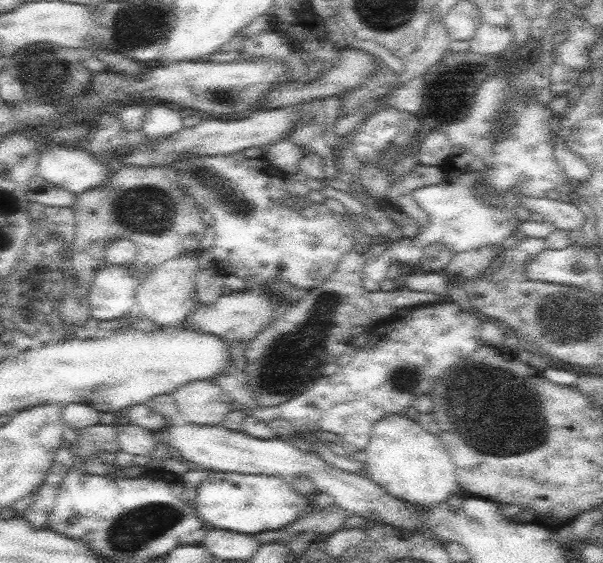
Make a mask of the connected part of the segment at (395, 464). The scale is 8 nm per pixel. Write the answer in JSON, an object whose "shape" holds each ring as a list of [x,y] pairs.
{"shape":[[[404,413],[386,415],[375,422],[365,453],[366,474],[394,498],[432,508],[444,504],[454,494],[463,494],[454,470],[455,462],[442,439]]]}

